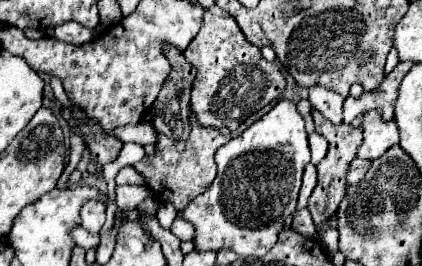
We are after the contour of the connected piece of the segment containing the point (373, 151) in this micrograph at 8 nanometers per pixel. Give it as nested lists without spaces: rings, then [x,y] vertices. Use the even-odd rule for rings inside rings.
[[[368,112],[366,116],[368,124],[362,124],[364,130],[364,142],[358,150],[358,158],[368,158],[368,160],[376,160],[378,156],[382,156],[388,148],[392,148],[394,144],[398,144],[398,132],[396,132],[396,122],[390,120],[388,124],[384,124],[380,120],[380,116],[376,116],[376,112]]]

